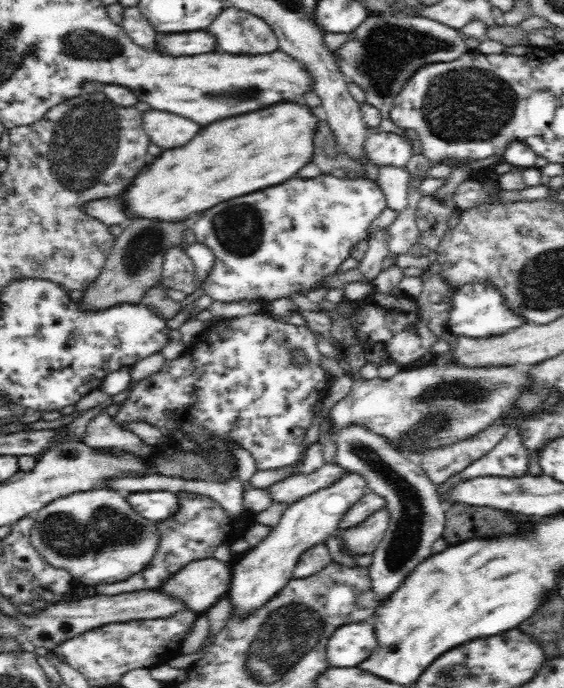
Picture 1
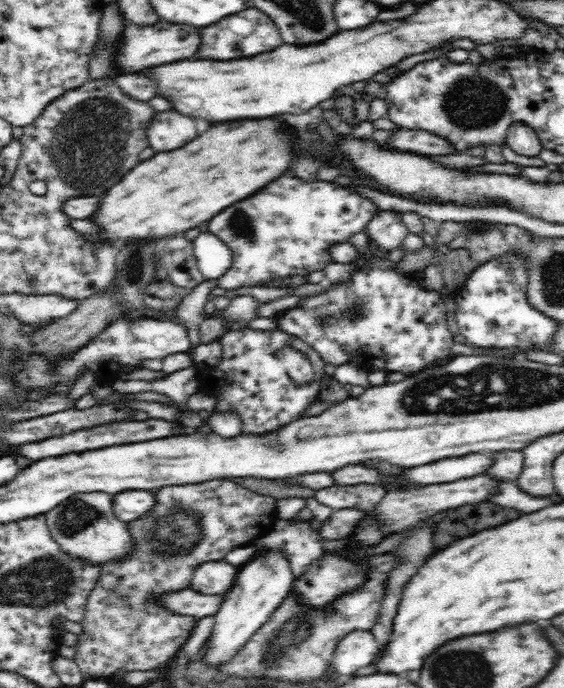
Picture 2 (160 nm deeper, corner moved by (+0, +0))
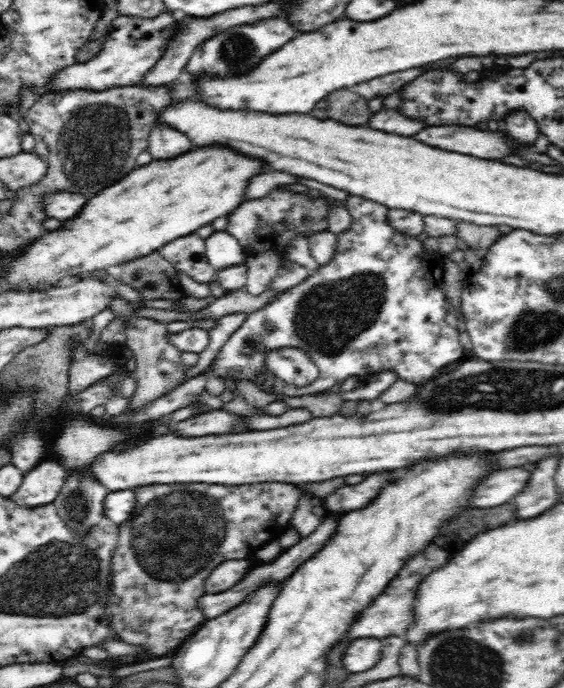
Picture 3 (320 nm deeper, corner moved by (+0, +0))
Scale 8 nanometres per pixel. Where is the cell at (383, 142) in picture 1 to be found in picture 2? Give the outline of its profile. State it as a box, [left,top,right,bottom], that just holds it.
[387,129,460,156]

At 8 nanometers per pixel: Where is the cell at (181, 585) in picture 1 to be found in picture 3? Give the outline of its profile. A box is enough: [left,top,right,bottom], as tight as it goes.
[205,558,252,594]

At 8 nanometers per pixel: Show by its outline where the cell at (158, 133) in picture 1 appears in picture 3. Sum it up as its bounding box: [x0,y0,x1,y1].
[150,126,192,160]

